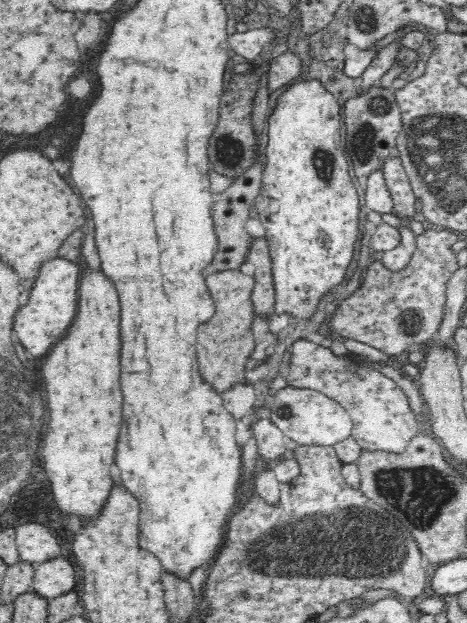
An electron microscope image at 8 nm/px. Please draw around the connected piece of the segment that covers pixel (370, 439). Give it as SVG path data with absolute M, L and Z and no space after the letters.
M299 339L290 347L290 362L283 376L290 387L321 392L348 411L354 424L352 436L361 450L399 453L418 435L417 420L403 390L392 377L378 371L370 361L362 360L356 352L334 354L322 343Z

